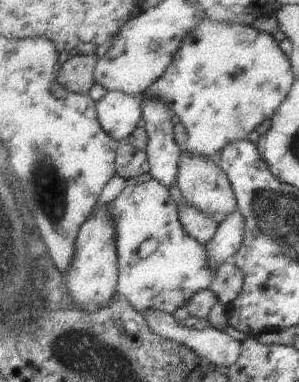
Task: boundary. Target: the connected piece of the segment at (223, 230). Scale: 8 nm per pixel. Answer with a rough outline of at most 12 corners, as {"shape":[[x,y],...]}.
{"shape":[[236,210],[206,245],[208,262],[221,266],[242,247],[244,218]]}

